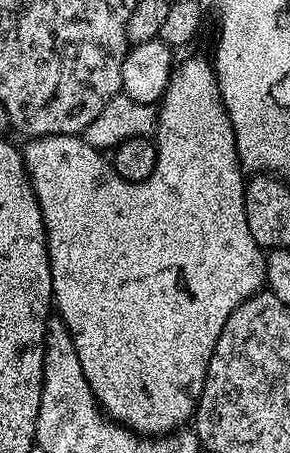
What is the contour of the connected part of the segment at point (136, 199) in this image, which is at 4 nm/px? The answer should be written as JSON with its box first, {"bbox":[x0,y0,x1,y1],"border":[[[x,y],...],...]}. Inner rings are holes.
{"bbox":[21,58,267,436],"border":[[[187,58],[183,63],[174,67],[171,79],[167,85],[167,91],[163,94],[161,105],[157,110],[157,121],[153,131],[153,141],[157,148],[157,164],[153,168],[153,172],[145,179],[144,182],[130,182],[125,180],[110,161],[100,151],[94,150],[92,146],[86,142],[82,136],[78,134],[58,134],[57,136],[45,136],[44,138],[30,139],[22,147],[21,153],[23,163],[27,165],[27,175],[31,178],[33,184],[33,192],[39,201],[41,208],[41,216],[43,223],[47,229],[47,254],[51,257],[51,293],[53,295],[53,306],[57,311],[57,316],[67,326],[69,336],[73,340],[73,344],[77,348],[77,360],[81,360],[81,372],[85,372],[85,380],[89,382],[89,388],[93,392],[95,401],[99,403],[104,415],[110,421],[118,422],[121,426],[126,426],[128,430],[134,430],[140,436],[162,436],[172,433],[180,428],[186,427],[192,421],[195,408],[199,405],[199,397],[201,396],[201,388],[203,381],[207,375],[209,368],[209,360],[213,356],[213,352],[217,348],[217,340],[221,336],[221,328],[225,328],[225,320],[229,320],[229,316],[238,306],[245,301],[246,298],[252,298],[255,294],[260,293],[264,289],[265,279],[267,276],[267,259],[264,251],[253,240],[253,232],[249,232],[249,220],[245,220],[245,200],[243,192],[245,189],[245,171],[239,164],[239,153],[237,152],[237,144],[235,143],[235,133],[231,127],[231,121],[227,115],[226,108],[223,107],[223,97],[219,91],[219,80],[215,77],[215,68],[210,61],[207,62],[203,58]]]}

